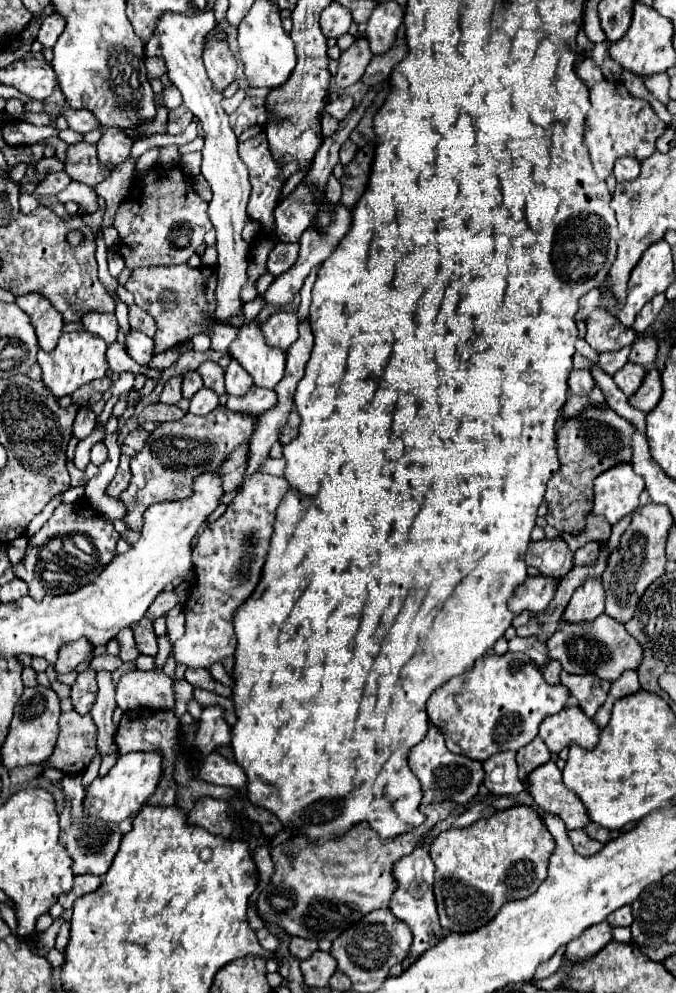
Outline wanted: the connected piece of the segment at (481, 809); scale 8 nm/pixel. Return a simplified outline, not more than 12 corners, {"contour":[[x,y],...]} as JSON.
{"contour":[[470,804],[394,864],[390,908],[414,934],[402,968],[446,936],[438,922],[430,844],[494,808]]}

